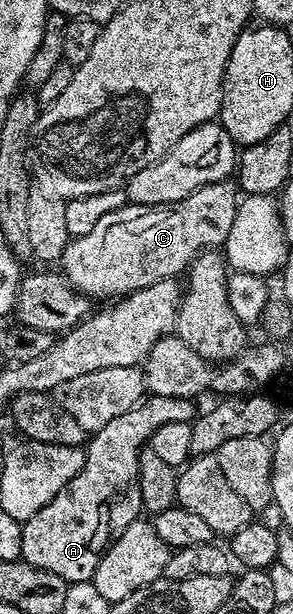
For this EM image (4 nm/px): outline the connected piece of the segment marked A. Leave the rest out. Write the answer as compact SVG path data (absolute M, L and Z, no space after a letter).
M147 395L125 415L117 415L105 427L94 430L85 446L85 467L37 515L23 522L22 560L53 571L68 583L92 580L108 545L144 512L141 487L133 479L139 472L139 450L150 442L161 423L194 422L195 404L190 397Z

